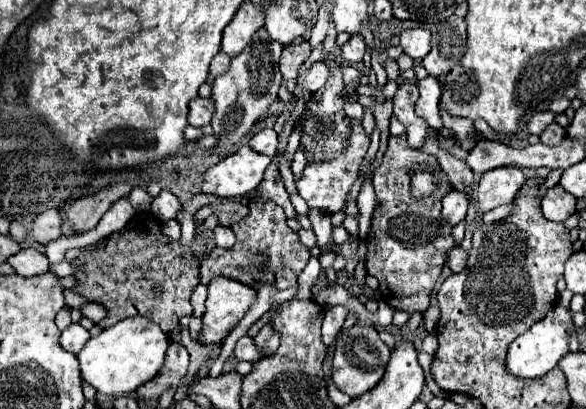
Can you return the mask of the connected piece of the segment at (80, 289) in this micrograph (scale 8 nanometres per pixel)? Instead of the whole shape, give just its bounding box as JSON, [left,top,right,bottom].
[73,212,209,334]

